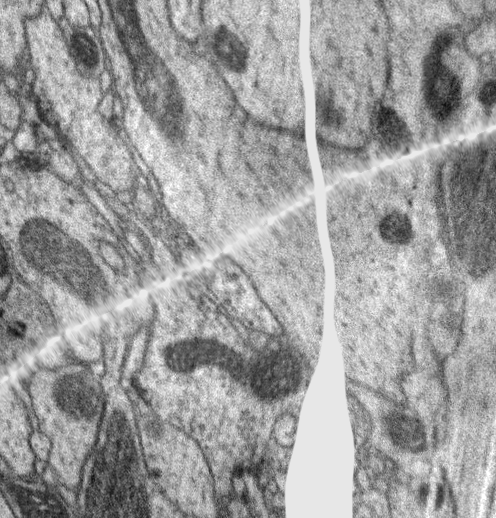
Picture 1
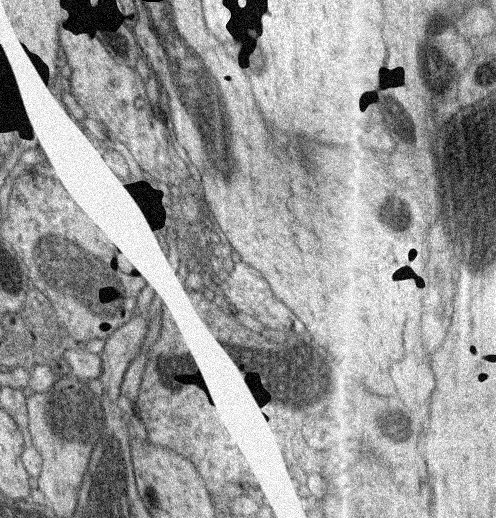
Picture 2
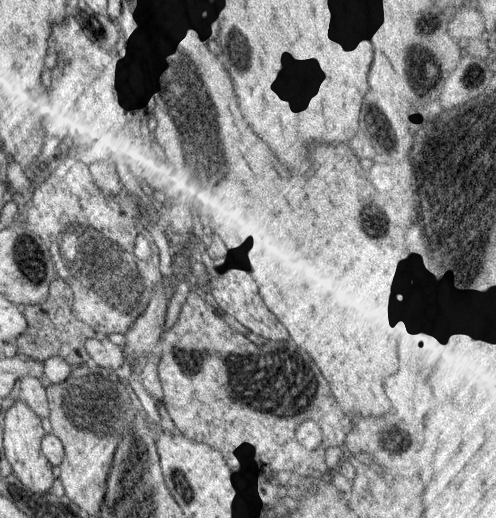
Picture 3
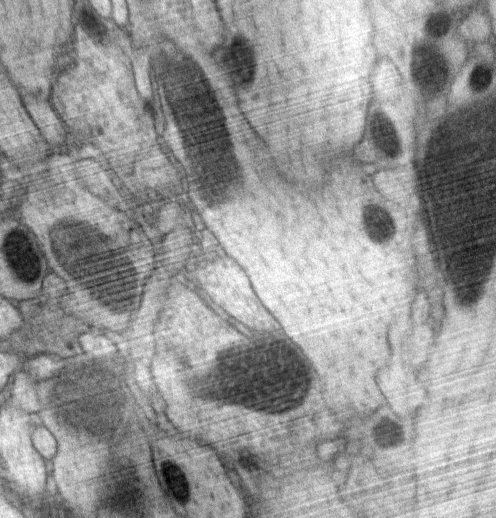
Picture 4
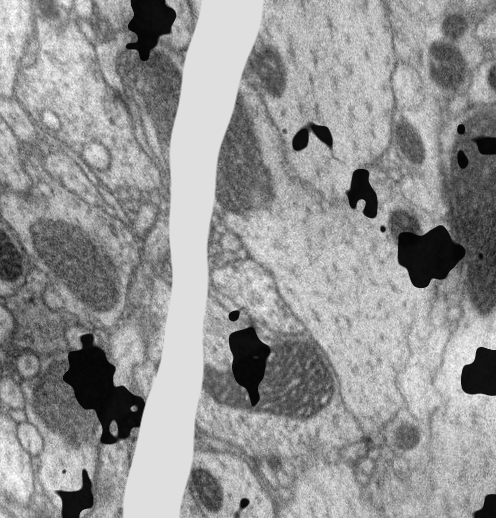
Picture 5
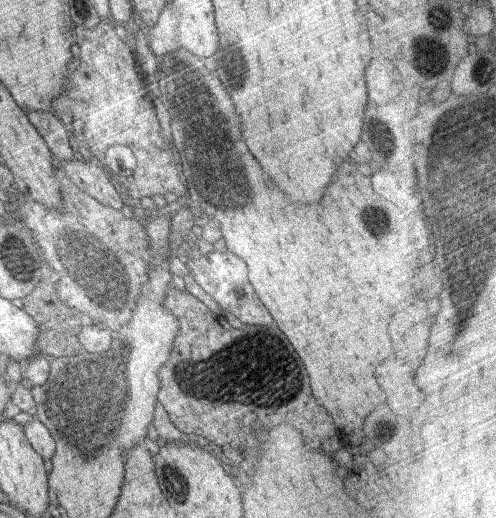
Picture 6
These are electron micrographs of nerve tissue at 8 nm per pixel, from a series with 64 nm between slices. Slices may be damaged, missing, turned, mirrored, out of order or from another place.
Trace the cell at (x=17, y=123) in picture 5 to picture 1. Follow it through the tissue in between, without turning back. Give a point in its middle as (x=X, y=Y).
(x=7, y=108)

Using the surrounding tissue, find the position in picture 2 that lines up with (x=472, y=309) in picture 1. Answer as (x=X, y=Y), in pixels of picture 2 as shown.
(x=465, y=301)

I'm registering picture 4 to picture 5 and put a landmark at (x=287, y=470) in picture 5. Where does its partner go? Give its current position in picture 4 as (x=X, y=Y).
(x=259, y=464)

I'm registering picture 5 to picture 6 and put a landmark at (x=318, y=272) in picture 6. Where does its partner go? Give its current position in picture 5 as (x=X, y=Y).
(x=346, y=278)

